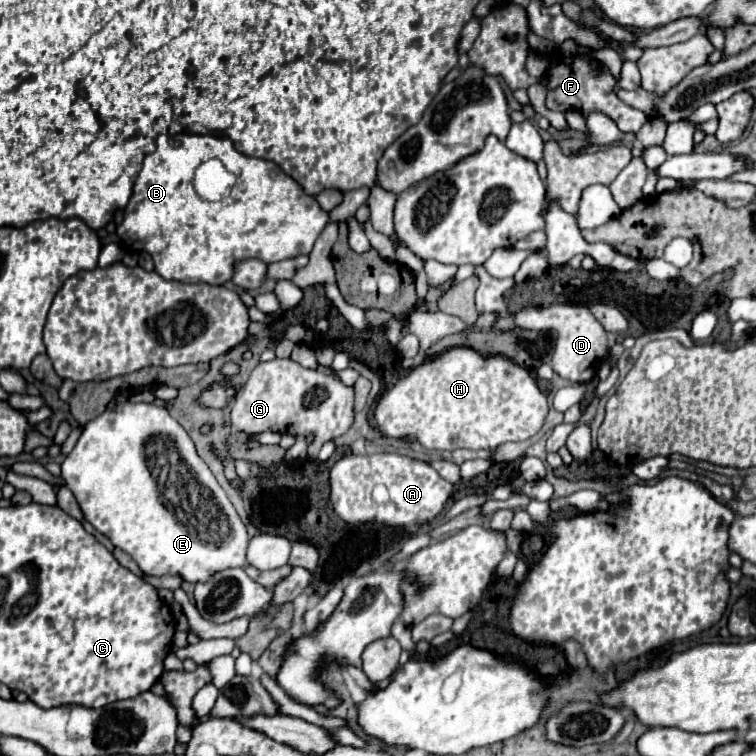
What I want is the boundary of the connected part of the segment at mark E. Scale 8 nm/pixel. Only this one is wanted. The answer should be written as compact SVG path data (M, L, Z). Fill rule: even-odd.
M116 396L118 406L102 412L84 426L74 450L62 462L62 478L74 492L84 518L108 540L128 552L144 574L180 576L184 582L208 582L216 572L246 568L248 530L232 502L196 454L186 430L162 406L126 402Z

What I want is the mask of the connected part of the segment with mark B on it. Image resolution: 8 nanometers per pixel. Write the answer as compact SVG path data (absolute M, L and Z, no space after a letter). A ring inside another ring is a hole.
M182 132L174 136L158 136L156 150L144 158L142 170L134 182L132 198L124 210L124 220L118 226L118 238L124 244L130 244L136 252L148 252L156 272L164 278L226 284L232 280L234 268L242 260L258 258L264 262L278 262L298 254L310 254L326 222L328 214L320 208L316 198L308 196L302 186L274 162L240 154L228 138ZM210 158L218 158L238 178L236 188L240 188L240 194L230 194L220 202L206 202L194 192L194 172Z

